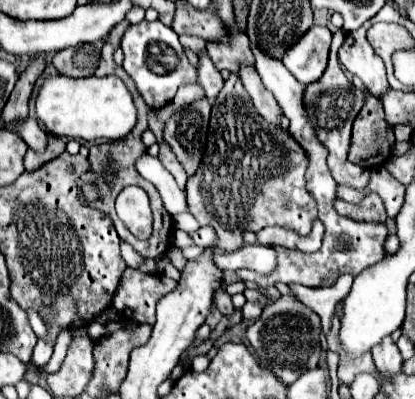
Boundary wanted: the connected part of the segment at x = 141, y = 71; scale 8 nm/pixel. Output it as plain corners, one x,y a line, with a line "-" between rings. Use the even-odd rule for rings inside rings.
141,21
129,25
121,39
121,49
125,53
123,69
135,81
141,97
151,109
165,107
173,97
179,85
195,81
195,67
187,61
187,55
177,39
177,33
171,27
165,27
161,21

